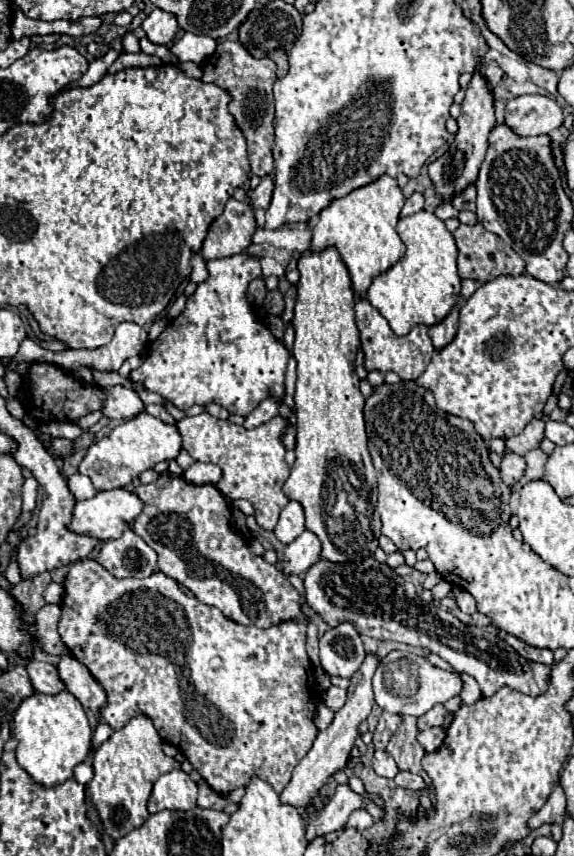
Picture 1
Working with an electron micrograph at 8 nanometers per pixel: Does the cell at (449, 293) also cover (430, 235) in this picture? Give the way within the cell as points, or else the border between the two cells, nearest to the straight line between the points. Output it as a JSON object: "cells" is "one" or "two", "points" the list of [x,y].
{"cells":"one","points":[[432,280]]}

